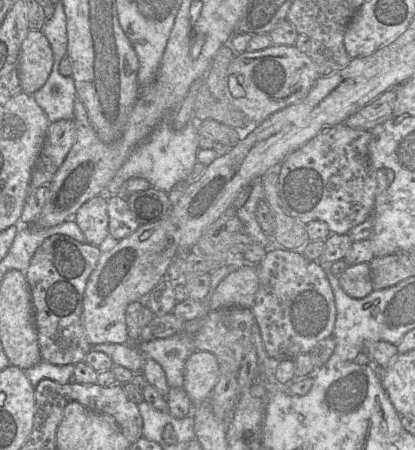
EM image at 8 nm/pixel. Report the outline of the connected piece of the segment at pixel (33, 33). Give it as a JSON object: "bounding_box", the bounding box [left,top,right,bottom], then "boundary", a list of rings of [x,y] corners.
{"bounding_box":[18,30,54,94],"boundary":[[[29,30],[21,44],[18,76],[22,91],[34,94],[47,81],[54,64],[50,43],[41,30]]]}

